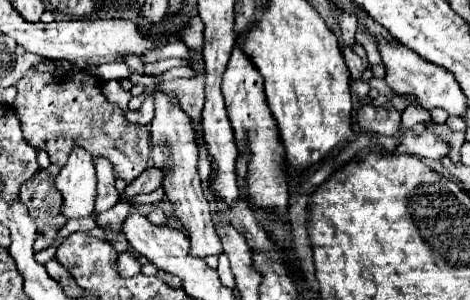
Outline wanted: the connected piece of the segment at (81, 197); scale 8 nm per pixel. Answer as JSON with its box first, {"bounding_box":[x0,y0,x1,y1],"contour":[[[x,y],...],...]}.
{"bounding_box":[56,147,96,217],"contour":[[[74,147],[66,165],[56,177],[56,187],[64,197],[64,213],[68,217],[92,215],[96,199],[96,175],[92,155],[82,147]]]}

